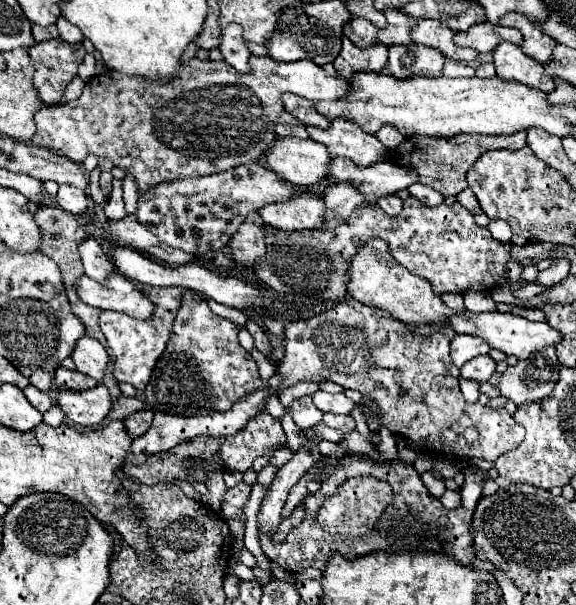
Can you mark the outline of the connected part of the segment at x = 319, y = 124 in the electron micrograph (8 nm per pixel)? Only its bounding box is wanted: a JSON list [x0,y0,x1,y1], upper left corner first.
[284,94,330,128]

